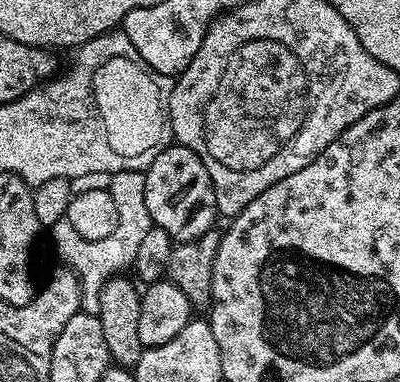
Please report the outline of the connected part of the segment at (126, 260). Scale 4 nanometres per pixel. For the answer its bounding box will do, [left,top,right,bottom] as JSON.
[50,170,153,315]

